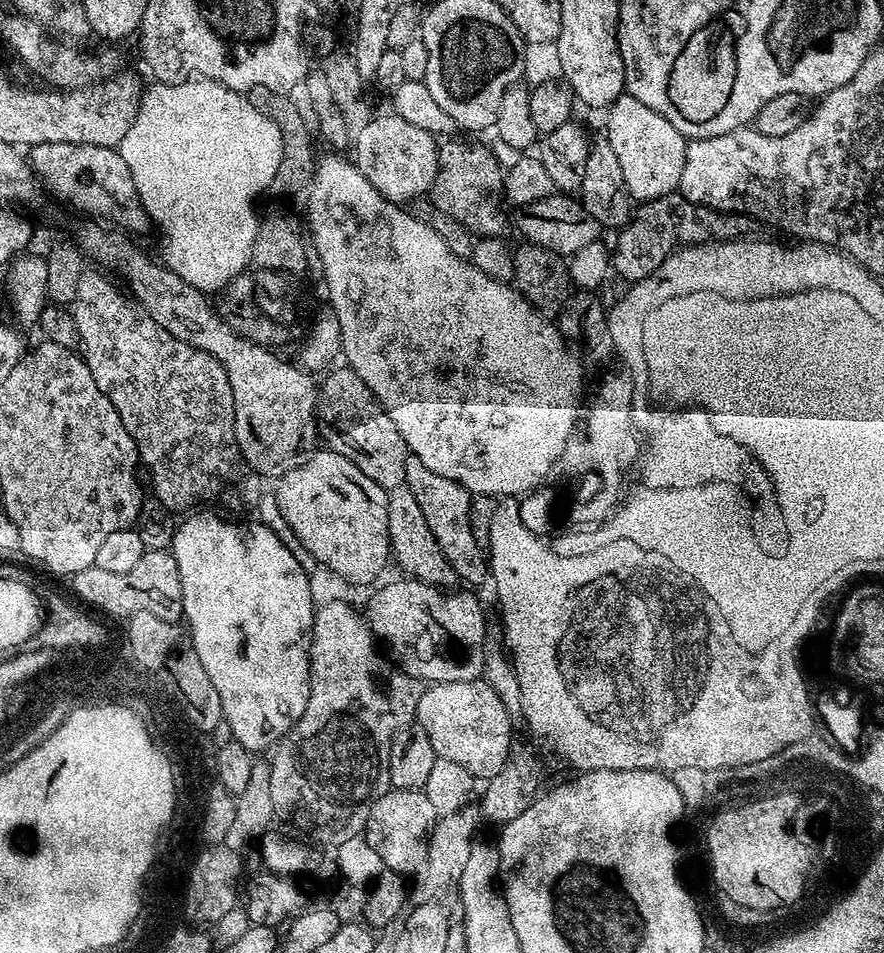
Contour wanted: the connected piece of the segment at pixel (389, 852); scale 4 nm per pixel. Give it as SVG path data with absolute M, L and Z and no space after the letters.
M389 790L385 796L378 798L378 802L374 802L362 835L381 858L387 871L412 878L423 872L426 866L428 839L432 837L432 827L436 825L437 819L434 806L423 790Z

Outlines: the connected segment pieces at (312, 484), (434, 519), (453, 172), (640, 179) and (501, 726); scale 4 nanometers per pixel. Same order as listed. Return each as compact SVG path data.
M331 450L317 451L305 464L279 477L277 484L274 498L317 565L325 564L348 584L375 585L388 560L390 564L389 489L366 478L352 460Z
M409 455L406 462L404 483L410 494L414 494L422 514L426 517L426 523L430 525L430 531L434 533L434 538L438 538L438 546L446 562L450 562L457 581L465 580L468 584L489 583L489 557L486 555L486 549L478 546L471 530L470 510L473 493L450 478L442 478L442 474L434 474L434 470L426 470L420 459L413 455Z
M452 138L447 142L439 145L439 153L437 156L437 176L433 180L430 198L434 202L434 206L438 206L438 210L443 210L445 214L450 214L450 218L455 218L458 222L462 222L462 226L466 226L473 237L500 238L505 234L508 224L510 228L510 216L504 213L506 209L506 201L504 198L504 173L505 169L500 168L500 164L496 161L496 156L488 148L483 148L480 144L467 144L461 138Z
M627 94L619 96L606 110L608 132L606 139L614 146L614 154L622 166L622 178L626 178L628 193L633 201L643 202L671 196L680 187L684 165L686 138L662 114L650 110L638 98Z
M487 679L429 683L418 698L414 720L426 730L430 746L434 746L439 759L458 762L477 781L494 779L510 762L514 716L506 710L502 698L498 698Z

